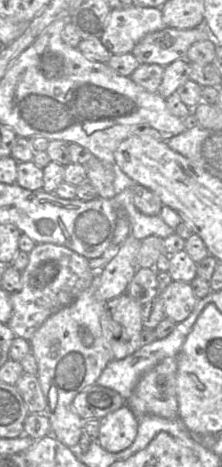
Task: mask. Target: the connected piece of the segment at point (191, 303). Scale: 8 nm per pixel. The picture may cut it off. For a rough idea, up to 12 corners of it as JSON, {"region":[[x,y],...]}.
{"region":[[174,280],[159,292],[165,316],[188,318],[199,301],[190,283]]}

